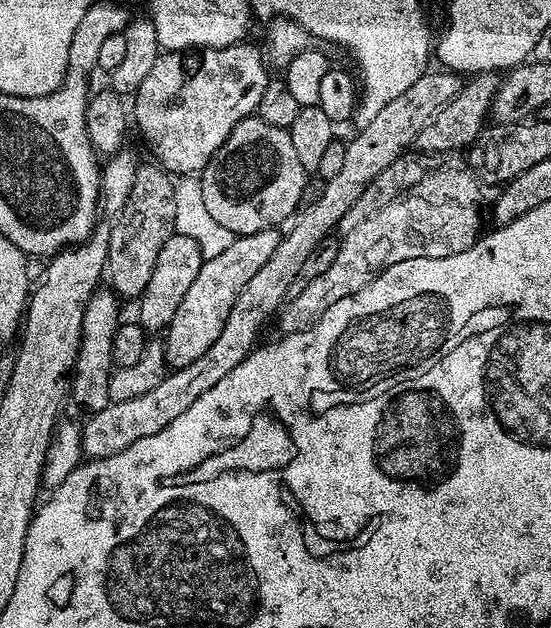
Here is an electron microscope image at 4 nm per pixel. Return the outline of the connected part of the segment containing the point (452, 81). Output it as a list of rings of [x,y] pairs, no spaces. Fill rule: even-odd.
[[[429,69],[422,77],[418,77],[418,81],[414,81],[414,85],[410,85],[410,89],[406,89],[406,93],[394,97],[390,105],[384,106],[378,117],[370,121],[370,125],[359,128],[355,132],[357,135],[352,140],[347,140],[342,169],[327,179],[320,196],[308,208],[305,206],[299,212],[298,218],[291,224],[292,232],[281,238],[270,261],[266,261],[266,265],[262,265],[262,269],[258,269],[258,273],[246,281],[246,289],[238,293],[238,301],[234,301],[234,309],[230,309],[226,325],[222,325],[218,341],[214,341],[214,345],[210,345],[210,349],[198,357],[198,361],[190,361],[190,365],[169,370],[164,380],[150,389],[150,393],[142,393],[142,397],[130,397],[130,401],[109,402],[106,409],[91,412],[87,416],[88,424],[83,424],[80,433],[83,454],[88,459],[105,459],[126,449],[134,441],[140,441],[142,437],[150,437],[150,433],[158,433],[158,429],[166,429],[174,417],[186,413],[186,409],[190,409],[190,405],[194,405],[194,401],[198,401],[206,389],[214,389],[214,385],[218,385],[218,381],[222,381],[222,377],[226,377],[234,365],[242,362],[257,346],[256,338],[259,337],[264,322],[283,308],[287,290],[297,276],[302,261],[339,228],[342,217],[346,217],[350,205],[362,197],[366,185],[370,185],[370,181],[374,181],[382,169],[389,167],[398,156],[405,154],[415,144],[419,131],[454,98],[461,86],[462,79],[457,72]]]

